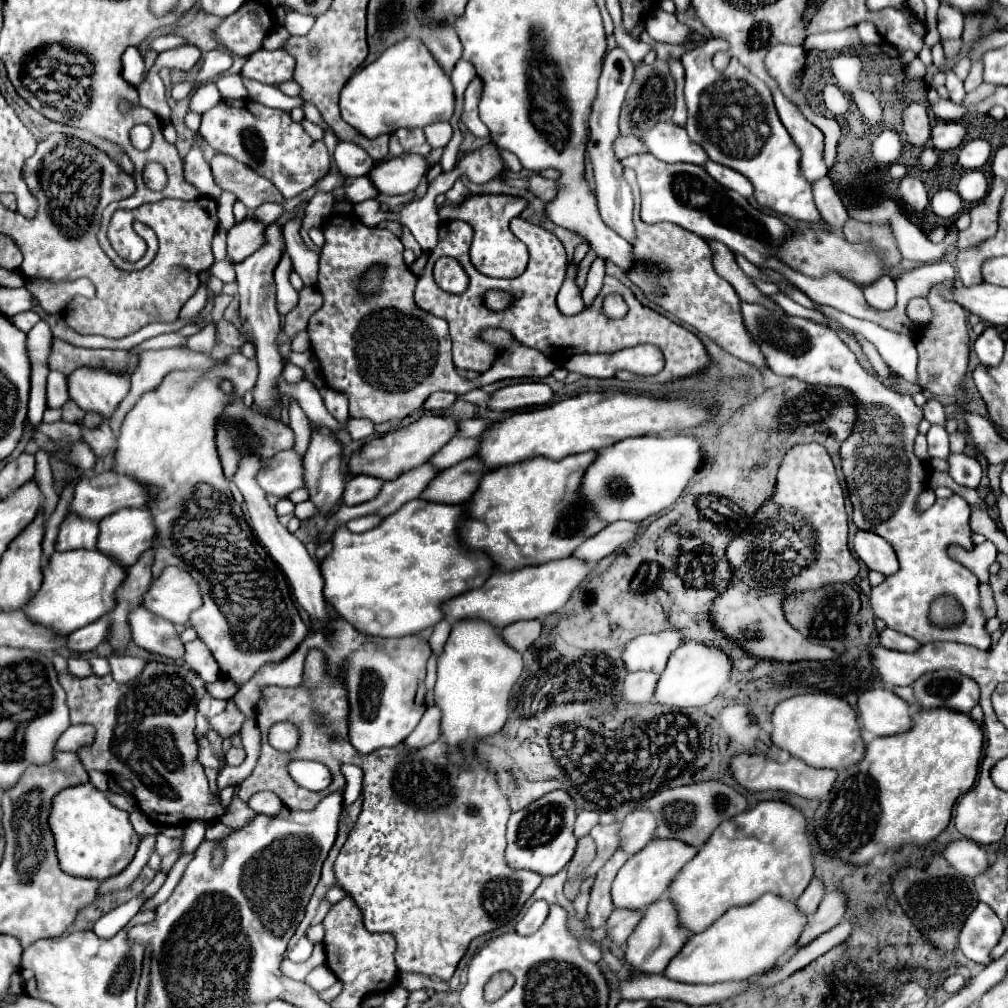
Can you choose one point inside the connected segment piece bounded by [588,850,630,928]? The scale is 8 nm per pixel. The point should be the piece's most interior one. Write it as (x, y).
(600, 906)

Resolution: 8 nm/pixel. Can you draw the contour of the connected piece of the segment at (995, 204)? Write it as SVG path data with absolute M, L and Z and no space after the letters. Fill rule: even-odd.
M994 178L990 192L984 196L982 202L978 202L972 210L972 224L968 230L958 234L958 248L970 248L976 246L988 238L992 238L998 230L998 210L1000 210L1000 202L1004 198L1006 192L1006 182L1002 178Z

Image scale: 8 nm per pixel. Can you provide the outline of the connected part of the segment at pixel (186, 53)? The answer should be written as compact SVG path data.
M186 44L186 46L158 54L156 68L168 66L168 68L178 68L178 70L190 70L198 60L200 60L200 50L194 44Z

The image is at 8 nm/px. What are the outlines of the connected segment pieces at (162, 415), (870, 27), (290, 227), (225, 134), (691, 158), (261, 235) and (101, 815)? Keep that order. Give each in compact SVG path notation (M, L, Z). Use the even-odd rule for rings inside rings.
M240 352L230 354L230 358L226 360L218 360L208 370L168 372L154 390L144 392L136 400L134 408L124 416L116 448L116 468L112 468L120 474L132 474L142 484L162 488L158 498L148 506L158 528L154 540L156 560L152 566L152 574L154 578L158 578L162 570L172 564L188 570L192 578L198 580L198 584L202 586L204 604L192 614L190 624L214 654L220 672L240 686L248 682L260 666L284 660L308 636L308 628L290 598L290 590L282 570L276 568L276 562L272 562L272 558L266 554L260 542L256 542L252 530L248 528L242 516L242 508L236 504L232 492L228 490L228 482L216 454L216 422L220 414L224 414L224 408L232 400L244 398L244 394L254 388L256 376L256 360L250 360ZM222 380L232 382L234 392L230 396L220 390Z
M862 22L862 24L858 24L856 28L858 28L860 40L862 40L864 44L880 44L880 42L882 42L882 36L878 34L878 30L876 30L874 24L870 24L870 22Z
M304 212L290 220L284 226L284 242L286 242L286 252L290 254L292 260L292 268L300 274L300 278L304 280L304 286L316 286L318 282L318 254L310 248L306 248L306 244L300 238L300 222L302 222Z
M222 100L202 114L198 134L216 152L232 156L268 178L284 198L298 196L322 180L330 170L330 156L324 142L314 142L304 132L302 124L296 124L288 112L266 108L252 100Z
M672 122L656 124L642 134L642 142L648 146L650 154L662 162L690 162L702 166L708 160L704 148L688 138L686 128Z
M248 214L242 222L236 222L230 228L228 240L228 258L240 262L254 254L266 242L266 224L252 214Z
M92 782L60 790L52 800L48 826L54 834L60 868L72 876L106 880L122 872L138 850L138 834L128 820L128 812L112 806L104 792L96 790Z

